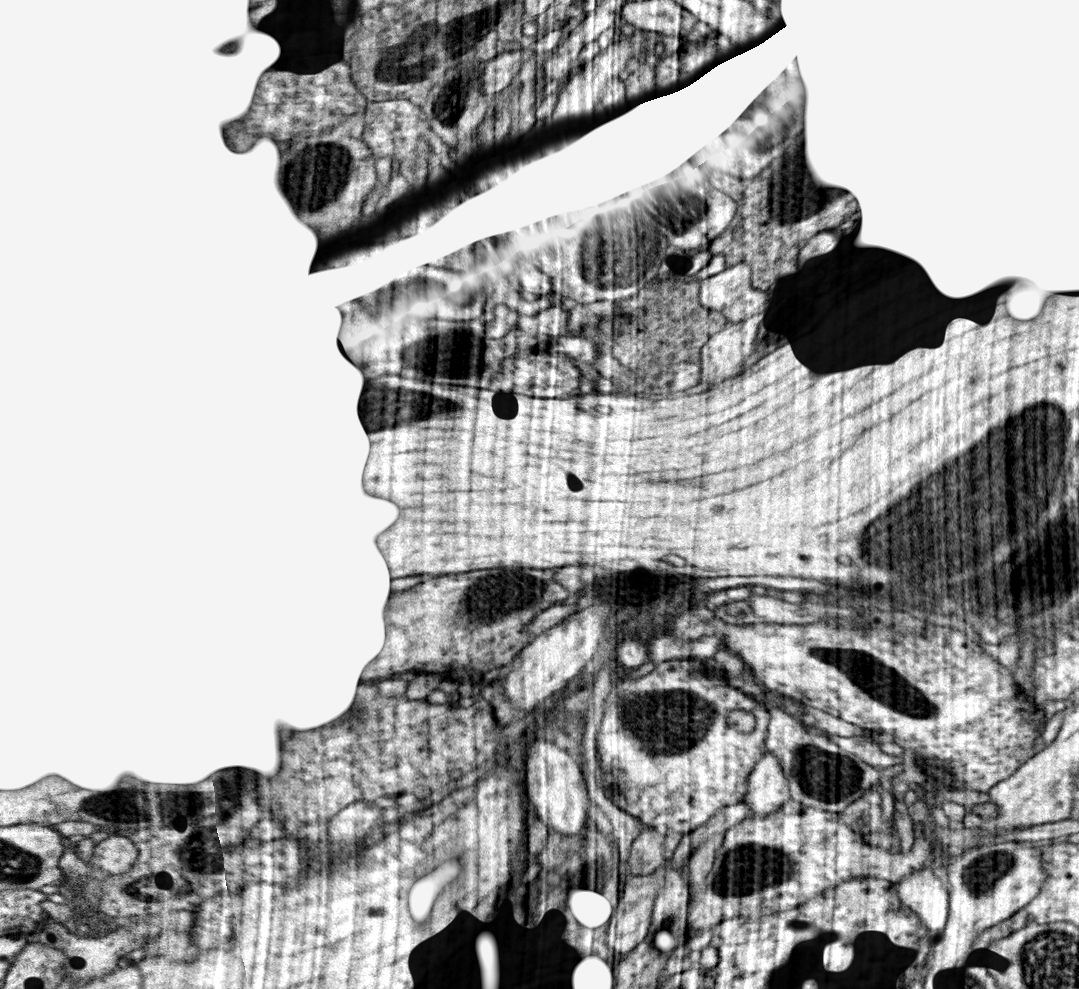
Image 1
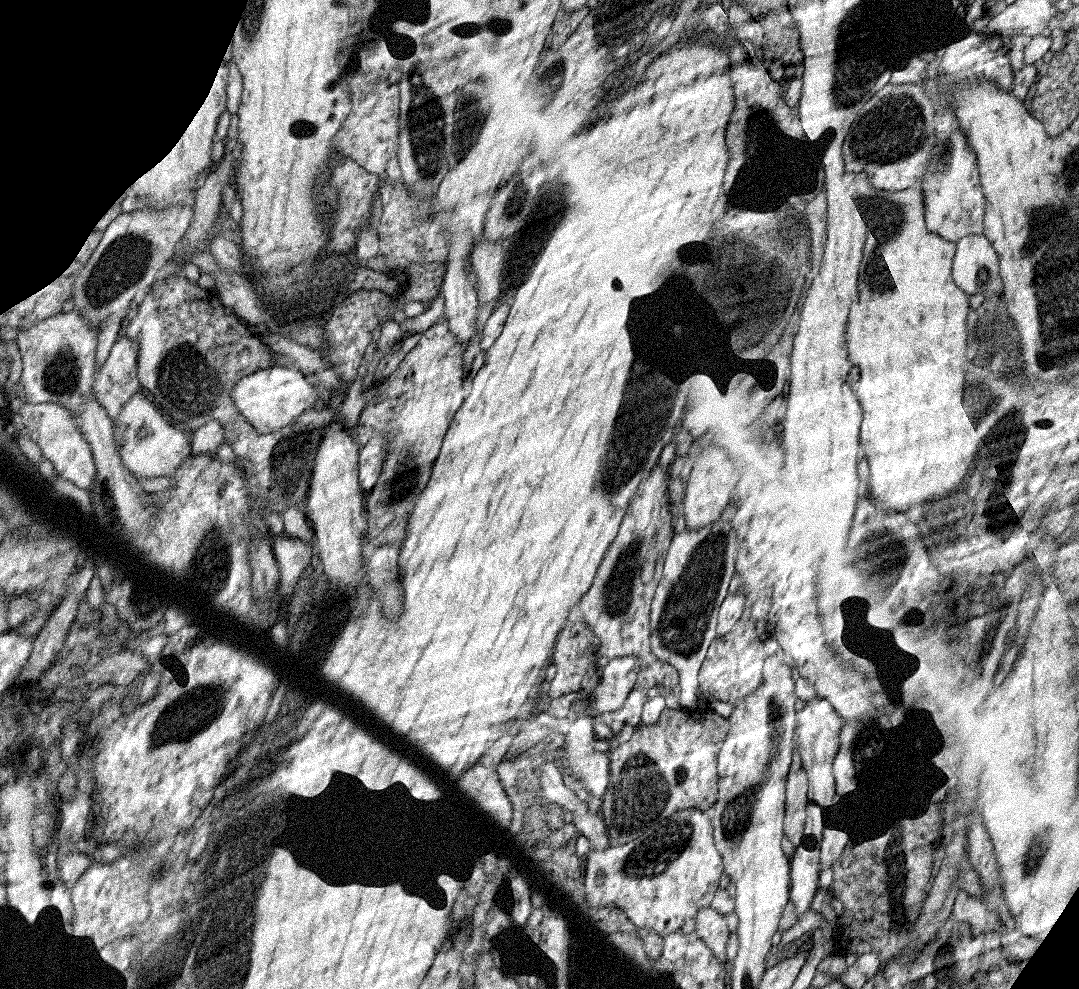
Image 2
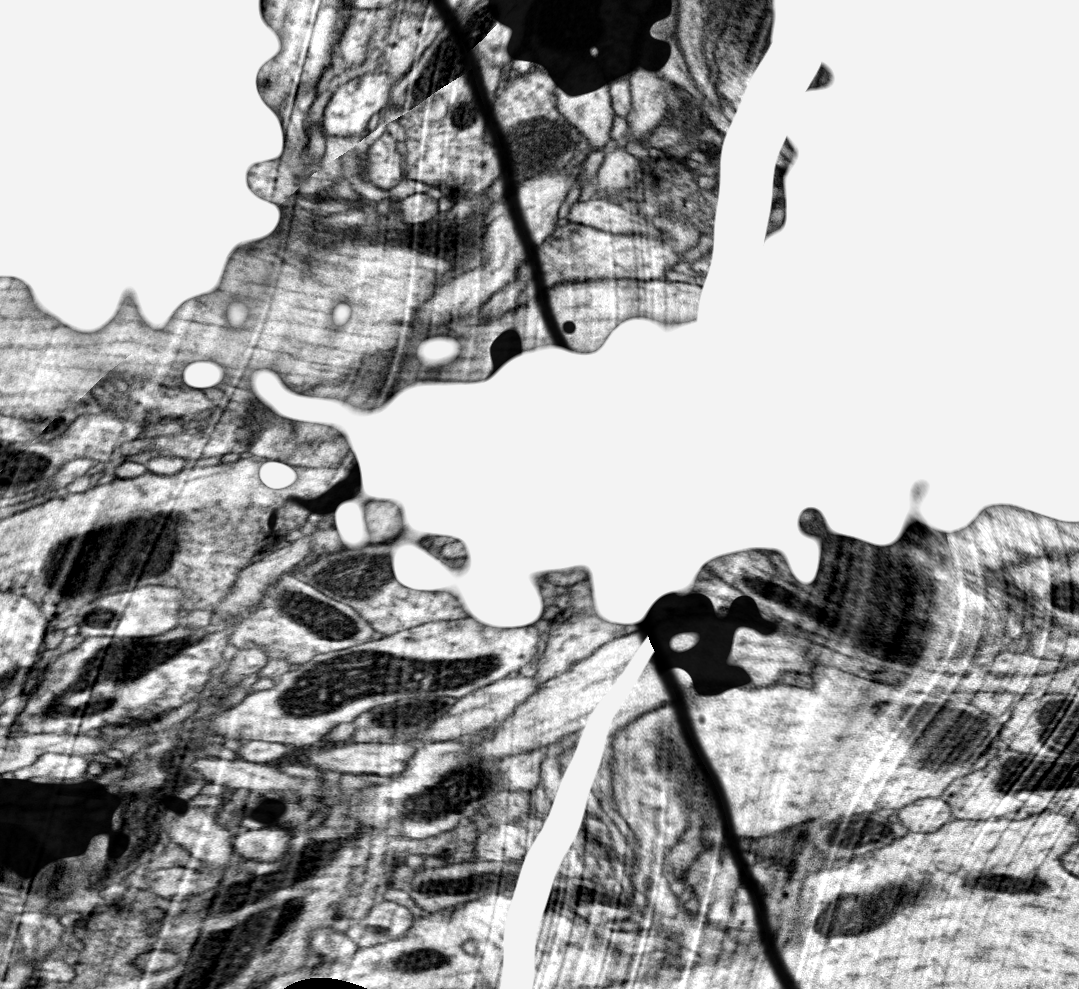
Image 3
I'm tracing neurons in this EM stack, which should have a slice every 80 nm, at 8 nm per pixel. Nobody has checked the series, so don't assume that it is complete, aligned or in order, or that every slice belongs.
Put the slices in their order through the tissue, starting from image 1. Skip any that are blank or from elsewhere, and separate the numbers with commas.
1, 2, 3

